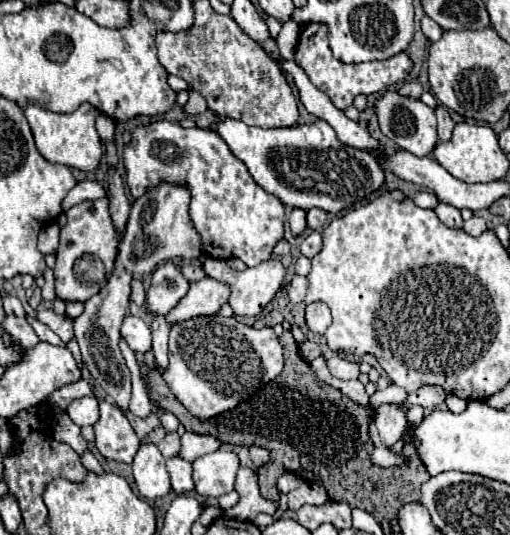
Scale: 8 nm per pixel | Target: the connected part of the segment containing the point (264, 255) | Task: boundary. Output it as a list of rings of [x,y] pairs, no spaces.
[[[154,121],[150,125],[140,125],[132,129],[132,139],[128,145],[124,145],[122,161],[126,167],[126,181],[134,197],[144,195],[148,187],[158,185],[160,181],[186,183],[190,187],[192,191],[190,217],[202,237],[204,253],[210,257],[216,259],[238,257],[248,267],[254,267],[270,259],[274,245],[284,237],[284,205],[274,195],[266,193],[252,179],[248,167],[230,151],[230,147],[222,141],[222,137],[216,131],[206,131],[198,127],[184,129],[180,127],[180,123],[170,121]]]

